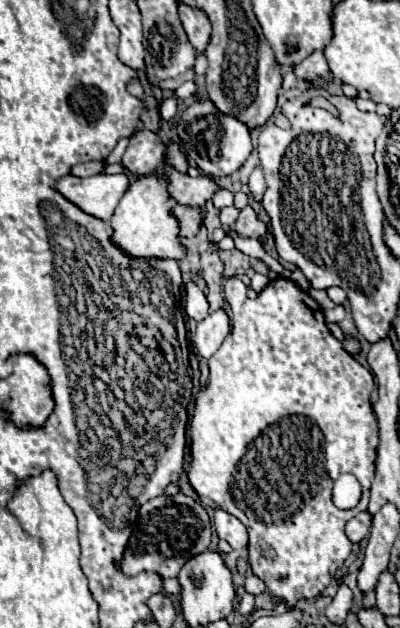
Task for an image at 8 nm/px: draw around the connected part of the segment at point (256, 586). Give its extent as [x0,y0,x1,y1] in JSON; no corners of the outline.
[245,575,265,595]

